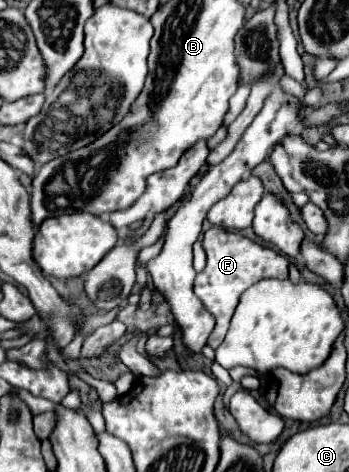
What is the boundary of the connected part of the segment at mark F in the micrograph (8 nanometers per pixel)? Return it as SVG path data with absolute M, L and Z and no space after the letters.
M213 226L211 230L207 230L203 234L201 246L207 254L207 266L203 272L197 274L195 278L195 294L203 300L203 304L207 306L207 310L215 316L217 326L209 338L209 346L213 350L217 350L227 334L229 328L229 320L237 308L239 296L253 284L257 284L259 280L265 278L273 278L273 280L285 280L287 272L289 272L289 260L283 258L283 254L273 252L271 248L265 248L237 232L225 232L219 230L217 226Z

